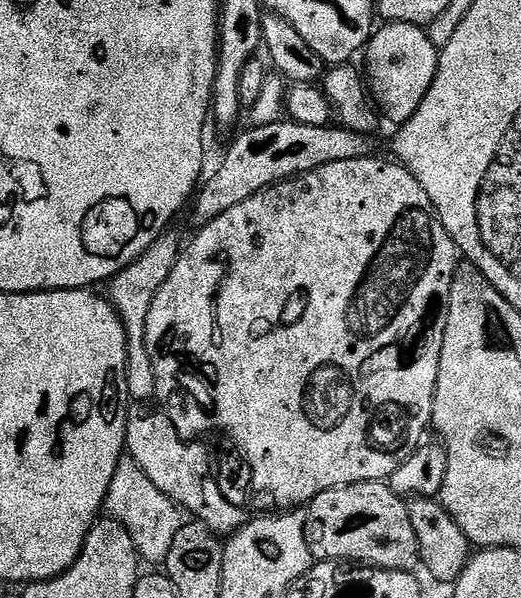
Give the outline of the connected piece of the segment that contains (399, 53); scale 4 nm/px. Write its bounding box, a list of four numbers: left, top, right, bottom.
[364,22,439,126]

